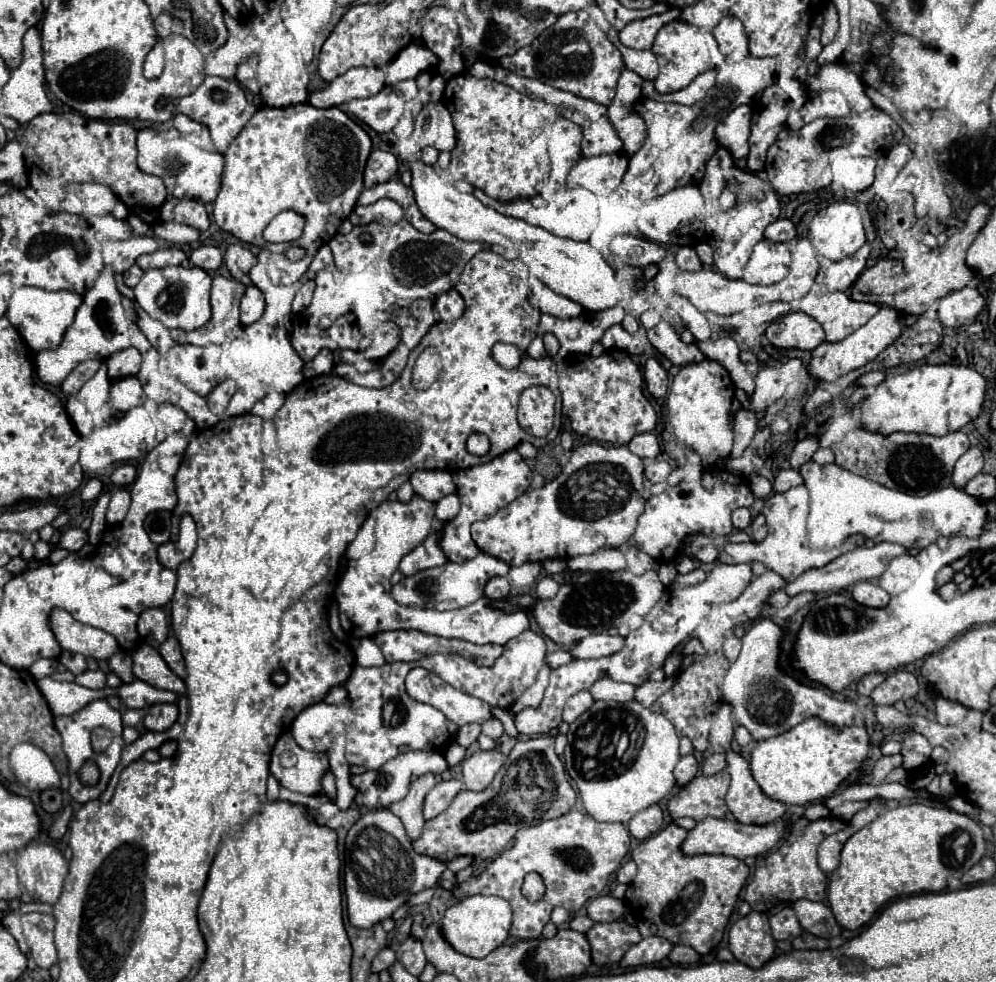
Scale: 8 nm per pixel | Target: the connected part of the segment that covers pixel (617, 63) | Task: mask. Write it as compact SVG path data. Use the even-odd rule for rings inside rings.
M584 10L561 15L557 23L545 29L545 33L541 33L531 45L519 49L511 57L499 59L499 63L513 73L539 79L555 89L569 91L577 97L595 101L605 107L613 103L617 79L621 71L625 69L619 49L607 39L607 35L599 29L599 25ZM573 41L585 41L589 47L587 49L565 49L565 45Z

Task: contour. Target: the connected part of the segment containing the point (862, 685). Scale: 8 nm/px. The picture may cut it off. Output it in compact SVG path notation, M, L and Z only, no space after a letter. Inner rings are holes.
M881 673L865 675L865 677L859 679L859 683L857 683L857 693L859 693L859 695L871 695L871 691L873 691L877 685L881 685L883 681L885 681L885 675L881 675Z

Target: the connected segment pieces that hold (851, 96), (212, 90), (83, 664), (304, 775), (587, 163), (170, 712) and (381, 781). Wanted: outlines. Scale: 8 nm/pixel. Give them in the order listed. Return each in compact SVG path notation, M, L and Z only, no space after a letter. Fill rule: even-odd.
M827 63L819 69L819 75L807 77L805 85L809 89L837 89L845 93L847 101L853 105L855 111L867 111L873 103L865 95L865 83L847 67L839 63Z
M205 77L201 87L193 95L177 101L175 109L177 109L177 113L183 113L183 115L191 117L193 121L205 125L211 133L211 139L213 139L213 145L217 147L217 151L225 153L229 143L247 125L247 121L255 115L255 111L259 107L253 101L249 101L245 89L237 81L229 81L223 77Z
M63 651L59 655L59 661L73 673L73 675L79 675L79 673L85 673L87 671L87 661L83 655L79 653L71 653L71 651Z
M283 733L273 747L269 771L279 781L281 787L287 787L291 791L299 791L305 795L315 795L321 791L321 777L329 769L329 761L325 753L313 753L301 749L291 733ZM283 751L291 751L297 757L297 765L291 769L285 769L279 765L279 755Z
M611 153L587 159L581 157L571 169L569 181L571 185L585 187L595 195L605 195L621 185L627 167L629 167L629 157L625 157L625 153Z
M163 703L163 705L151 705L147 709L147 717L145 717L145 727L149 731L165 731L169 729L175 721L177 721L177 705L171 703Z
M429 751L429 753L403 753L397 755L395 759L387 761L379 771L365 771L361 775L351 775L351 785L355 787L357 795L355 795L355 803L359 807L367 807L367 809L377 809L377 807L387 807L393 801L399 801L407 795L407 789L411 785L413 779L417 779L419 775L425 773L443 773L447 769L445 757L437 751Z

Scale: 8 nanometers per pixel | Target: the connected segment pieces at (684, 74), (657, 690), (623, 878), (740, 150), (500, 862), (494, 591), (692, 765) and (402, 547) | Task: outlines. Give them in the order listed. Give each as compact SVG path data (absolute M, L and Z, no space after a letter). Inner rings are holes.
M671 21L663 25L655 37L655 43L651 47L659 61L659 77L655 79L655 89L659 93L673 93L679 89L685 89L697 75L705 73L711 67L709 49L705 43L705 33L701 33L695 25L683 23L683 21Z
M665 679L665 681L661 681L661 683L647 681L645 685L637 687L637 691L635 691L635 699L637 699L643 707L651 707L651 705L653 705L665 691L671 689L673 681L675 681L675 679Z
M627 861L627 863L619 869L619 873L617 873L617 881L619 881L619 883L629 885L629 883L633 881L635 873L637 873L637 865L635 865L633 861Z
M739 105L715 129L717 143L725 147L733 155L733 159L745 159L749 153L749 145L747 145L749 123L751 123L751 107Z
M571 809L557 819L521 829L511 847L503 849L479 875L473 875L473 865L459 871L451 895L457 901L473 895L497 895L513 909L509 935L515 939L539 939L555 907L565 907L569 913L575 913L603 891L629 847L631 837L621 823L597 823L593 817ZM527 873L539 873L547 887L543 899L537 903L531 903L521 895L521 885Z
M493 577L485 585L485 597L487 599L493 599L493 601L507 597L509 591L511 591L511 585L509 585L509 579L507 577Z
M687 755L687 757L681 757L679 759L679 763L677 763L677 767L675 767L675 781L677 781L677 785L679 787L683 787L683 785L687 785L689 781L693 781L695 779L695 775L697 775L697 759L693 757L693 755Z
M417 495L409 503L387 499L377 507L375 515L377 515L377 527L375 527L377 545L375 545L375 553L373 553L375 567L379 569L379 573L385 573L385 577L389 579L397 571L401 559L407 553L411 553L415 547L419 547L433 531L435 503L429 503Z

